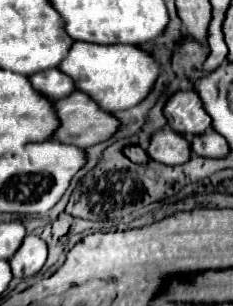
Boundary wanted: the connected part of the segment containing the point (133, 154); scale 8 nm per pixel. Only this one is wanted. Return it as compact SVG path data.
M127 146L123 152L125 152L125 156L127 156L129 160L133 160L135 164L147 164L147 160L149 160L147 152L145 152L141 146Z

